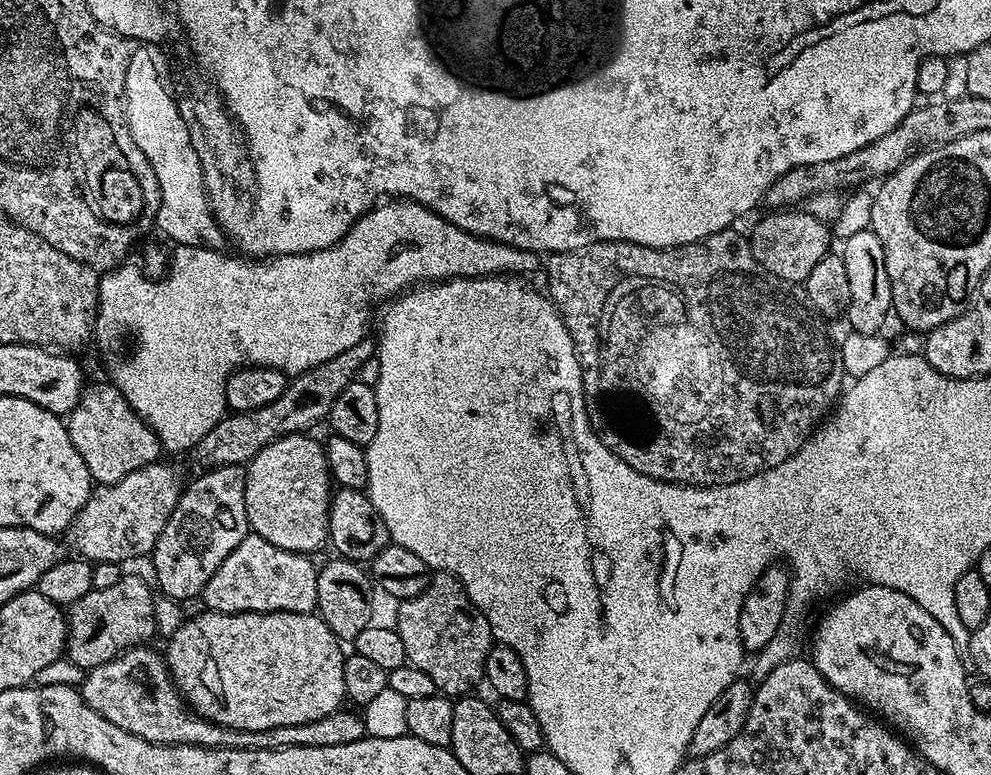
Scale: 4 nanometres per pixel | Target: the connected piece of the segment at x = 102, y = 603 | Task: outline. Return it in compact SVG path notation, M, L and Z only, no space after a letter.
M121 575L114 586L106 586L106 590L93 588L78 602L67 609L68 642L67 659L85 670L97 668L122 655L127 648L138 648L149 643L152 635L157 635L155 622L156 600L152 592L154 588L140 576Z

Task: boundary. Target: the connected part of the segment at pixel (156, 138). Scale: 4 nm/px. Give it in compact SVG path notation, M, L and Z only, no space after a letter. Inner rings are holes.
M133 51L130 58L130 66L126 70L126 82L124 83L124 115L128 121L128 129L142 154L146 154L146 162L154 170L158 178L158 190L160 191L160 209L156 215L155 227L161 228L172 239L173 245L185 244L195 248L223 249L226 244L224 231L220 228L208 206L208 192L204 189L204 175L202 174L202 162L198 162L198 154L190 142L190 130L186 130L186 122L176 105L175 95L164 89L160 81L160 72L156 69L156 60L148 52Z

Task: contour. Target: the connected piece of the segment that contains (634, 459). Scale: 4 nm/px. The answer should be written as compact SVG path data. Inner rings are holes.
M735 227L724 228L698 242L677 248L643 248L625 240L600 240L573 252L553 252L547 257L546 292L570 330L570 338L576 347L584 383L584 401L592 429L615 456L622 458L626 466L634 466L638 474L646 474L668 484L698 488L715 488L718 484L745 480L747 476L765 472L789 460L812 435L821 419L820 412L827 413L841 395L840 380L845 379L844 369L840 367L834 340L832 344L824 329L824 317L812 309L812 303L800 284L767 272L754 258L749 237L736 231Z

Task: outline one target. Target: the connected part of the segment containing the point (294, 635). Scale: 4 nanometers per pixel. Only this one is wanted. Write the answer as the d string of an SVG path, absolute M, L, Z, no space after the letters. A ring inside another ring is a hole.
M200 610L197 616L190 615L183 621L180 628L170 636L167 641L168 672L172 680L180 689L184 703L202 718L206 718L215 724L221 724L223 728L236 728L239 732L257 732L258 730L270 730L278 726L298 726L302 722L314 722L318 718L326 718L326 714L334 714L341 711L346 697L346 678L344 677L345 649L342 650L342 642L326 626L326 622L319 614L312 612L290 612L277 614L274 612L213 612L211 610Z

